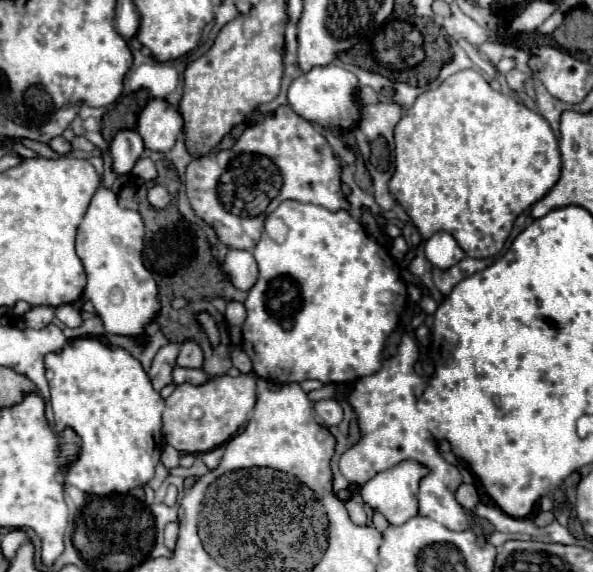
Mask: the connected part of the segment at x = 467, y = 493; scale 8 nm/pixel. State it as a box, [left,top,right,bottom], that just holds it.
[456,483,478,511]

